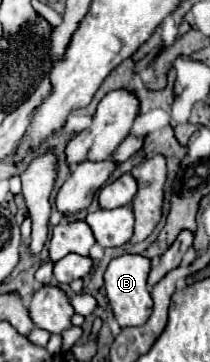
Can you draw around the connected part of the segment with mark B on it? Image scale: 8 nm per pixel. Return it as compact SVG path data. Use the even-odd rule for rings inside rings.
M121 254L121 256L113 258L109 262L109 266L107 266L107 272L105 272L105 294L107 294L109 306L113 308L115 320L119 322L121 328L141 326L151 316L153 300L151 300L151 294L149 294L149 288L147 288L149 266L151 266L151 260L141 256L141 254Z

